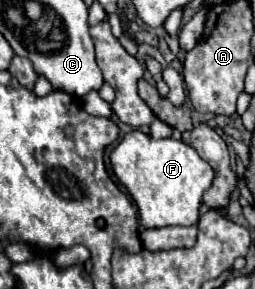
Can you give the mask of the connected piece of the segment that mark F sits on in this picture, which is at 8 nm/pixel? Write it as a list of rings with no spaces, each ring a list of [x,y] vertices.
[[[132,130],[110,152],[110,164],[118,182],[126,186],[136,202],[144,228],[192,226],[198,222],[202,194],[212,186],[214,170],[192,146],[174,138],[154,140],[140,130]]]

